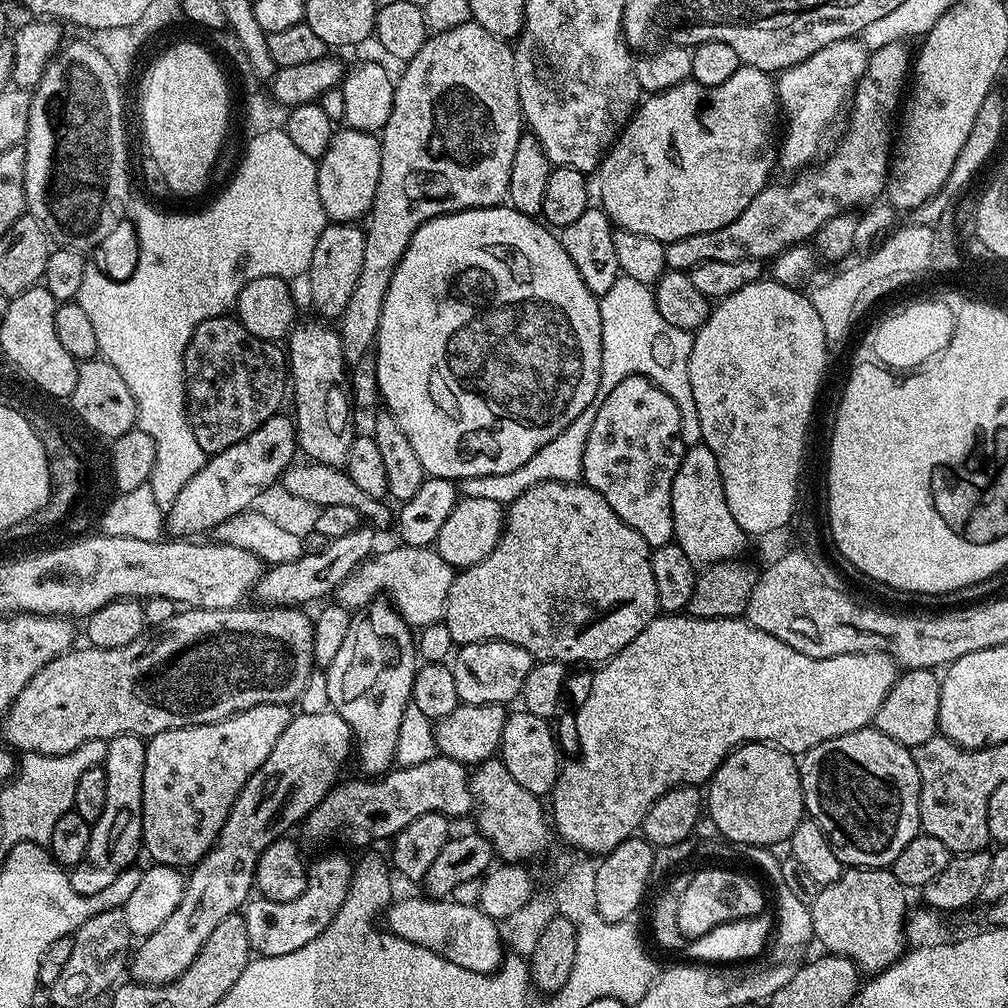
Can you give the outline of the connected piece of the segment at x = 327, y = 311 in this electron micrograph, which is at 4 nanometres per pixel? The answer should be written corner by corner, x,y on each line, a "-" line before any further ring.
332,222
322,230
306,273
308,292
312,295
312,304
316,307
317,317
332,322
346,310
346,302
350,302
350,294
354,294
354,286
358,286
360,281
364,261
364,233
365,229
355,223

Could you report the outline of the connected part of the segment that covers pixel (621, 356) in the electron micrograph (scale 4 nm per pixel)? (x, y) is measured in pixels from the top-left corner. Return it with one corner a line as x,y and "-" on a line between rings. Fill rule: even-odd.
619,275
606,290
604,296
599,297
600,321
602,322
602,366
600,367
600,392
606,394
618,386
628,376
646,376
654,381
666,394
670,394
672,401
680,411
680,436
685,442
700,440
700,423
698,410
694,406
694,394
690,390
690,374
688,373
688,359
692,349
693,333
683,332
678,326
670,326
666,318
658,312
656,297
653,289
642,282
634,282
634,278

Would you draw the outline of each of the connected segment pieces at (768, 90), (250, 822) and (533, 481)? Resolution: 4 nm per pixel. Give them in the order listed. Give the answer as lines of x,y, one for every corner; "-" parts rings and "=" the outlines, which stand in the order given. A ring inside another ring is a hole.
742,66
732,77
726,78
726,82
722,82
722,86
707,88
695,82
685,82
665,92
649,95
637,107
632,119
624,125
623,132
616,137
612,147
600,161
598,177
600,176
601,201
599,200
599,203
608,213
608,219
616,228
625,228
634,234
646,234
650,238
661,240
664,245
674,242
678,238
690,238
690,234
706,234
706,230
718,230
722,226
734,222
734,218
738,218
738,214
742,214
742,210
746,210
746,206
750,206
752,199
761,190
768,187
770,183
768,175
771,174
772,167
775,169
778,164
776,120
778,124
781,116
782,109
779,100
776,99
776,85
773,77
760,68
=
325,710
325,712
304,712
293,715
292,721
282,730
282,738
274,742
274,750
262,762
262,766
242,786
230,814
220,831
220,837
216,845
208,851
208,855
200,859
200,863
187,873
184,882
184,893
170,918
154,930
154,934
143,937
135,945
130,956
130,976
138,984
169,984
179,978
194,962
194,958
202,950
206,938
214,934
214,926
222,922
227,916
239,913
244,905
248,903
254,892
256,882
256,867
263,852
271,843
301,823
304,817
323,802
325,796
332,791
337,783
336,775
340,772
350,751
353,749
354,741
352,731
348,723
342,719
337,712
=
592,408
582,410
562,434
558,434
542,450
534,454
534,458
529,458
527,462
522,462
518,470
510,470
506,474
494,474
493,476
469,476
468,479
459,481
458,492
461,497
470,498
490,498
490,502
498,502
502,506
507,506
516,500
526,490
538,486
542,482
557,480
559,484
570,484
579,481
584,475
582,458
584,457
584,443
590,434
592,417
594,415

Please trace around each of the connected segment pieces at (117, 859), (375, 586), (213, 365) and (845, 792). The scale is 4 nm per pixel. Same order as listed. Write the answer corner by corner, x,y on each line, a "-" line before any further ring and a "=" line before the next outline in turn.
116,736
107,745
102,765
106,774
106,810
102,810
102,818
92,825
86,858
70,872
74,890
83,896
106,890
118,874
137,863
136,855
142,852
142,778
148,746
139,736
=
399,547
365,560
355,573
340,585
339,603
355,610
367,604
377,594
388,591
387,599
396,605
397,612
413,629
421,630
431,624
441,623
444,618
444,603
448,599
455,571
436,553
435,547
=
235,315
206,318
206,322
192,331
184,351
184,398
188,424
194,430
194,438
205,454
226,450
254,434
258,426
281,411
280,403
289,388
290,369
285,349
279,343
250,334
250,330
246,330
246,326
242,326
=
875,726
830,738
803,753
798,760
804,811
826,834
841,865
854,868
888,868
902,854
906,842
921,835
920,775
911,751
882,734

